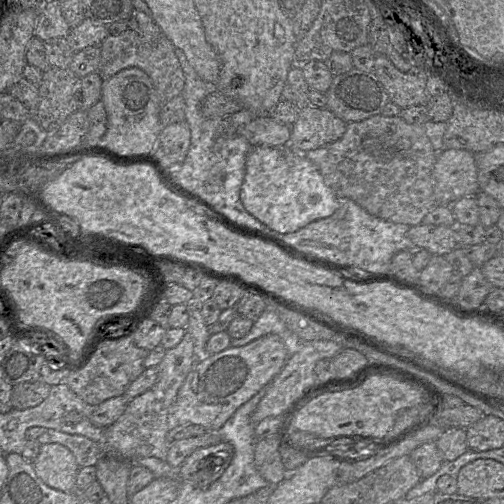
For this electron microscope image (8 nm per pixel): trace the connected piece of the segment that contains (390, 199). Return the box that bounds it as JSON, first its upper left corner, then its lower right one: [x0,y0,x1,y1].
[304,115,436,226]

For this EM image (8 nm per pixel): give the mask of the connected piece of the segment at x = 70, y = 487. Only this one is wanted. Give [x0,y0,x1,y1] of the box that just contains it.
[31,443,79,492]

